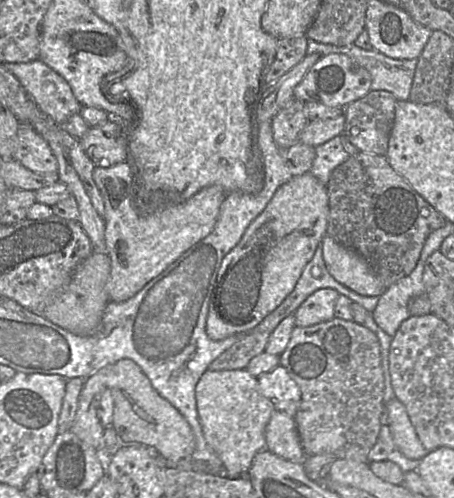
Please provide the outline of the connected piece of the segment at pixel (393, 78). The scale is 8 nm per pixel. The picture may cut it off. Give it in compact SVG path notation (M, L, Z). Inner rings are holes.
M308 39L307 53L325 56L331 53L345 54L371 75L371 91L388 91L397 101L409 99L417 59L393 59L377 50L364 50L354 44L335 46Z

